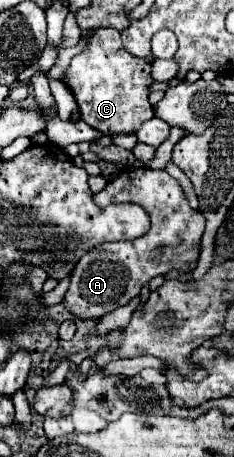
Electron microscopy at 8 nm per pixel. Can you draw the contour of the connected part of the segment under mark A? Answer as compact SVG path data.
M126 169L94 197L100 208L111 203L140 203L140 207L150 215L152 227L138 239L104 243L80 259L64 295L64 305L72 315L80 319L100 319L106 313L128 305L130 299L140 295L140 289L150 279L166 275L172 269L192 271L196 267L200 237L204 233L204 217L188 205L180 183L166 171Z

